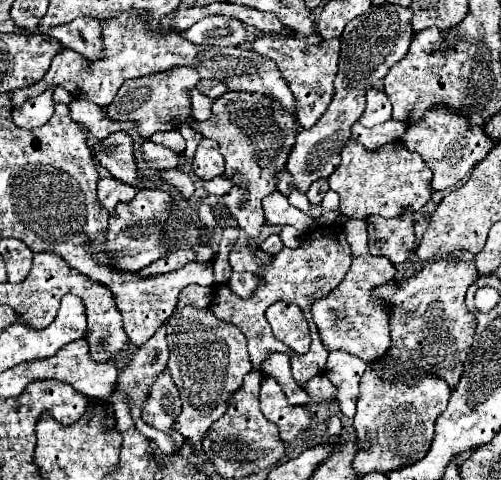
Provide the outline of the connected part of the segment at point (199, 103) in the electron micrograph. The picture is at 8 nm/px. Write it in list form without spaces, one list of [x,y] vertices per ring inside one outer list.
[[[193,89],[191,91],[191,101],[193,101],[193,119],[207,121],[207,119],[213,117],[213,113],[211,113],[211,105],[213,103],[211,103],[209,97],[205,97],[197,89]]]

